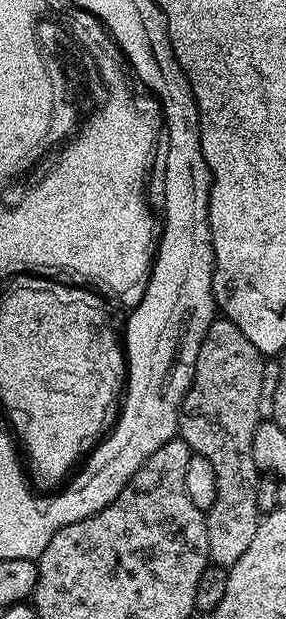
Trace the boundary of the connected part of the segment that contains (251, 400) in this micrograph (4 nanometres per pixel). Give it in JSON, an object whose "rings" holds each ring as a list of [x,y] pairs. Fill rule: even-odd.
{"rings":[[[222,316],[216,317],[215,321],[211,323],[209,332],[205,332],[205,340],[201,344],[201,352],[197,352],[197,364],[195,365],[195,375],[191,381],[191,387],[185,392],[183,403],[179,409],[178,437],[184,438],[187,441],[191,451],[205,456],[205,460],[209,460],[209,464],[213,464],[213,472],[217,475],[217,500],[213,500],[213,504],[205,512],[205,517],[207,520],[207,535],[209,536],[209,559],[214,565],[224,568],[229,568],[233,564],[237,564],[237,560],[241,560],[242,554],[245,553],[245,548],[249,548],[249,544],[253,540],[253,535],[259,527],[261,511],[257,508],[257,488],[261,481],[261,471],[253,458],[253,438],[261,421],[259,409],[264,405],[261,400],[261,384],[264,379],[265,366],[264,354],[257,348],[253,348],[253,343],[242,334],[241,328],[237,328],[237,324],[233,324],[228,318]]]}

